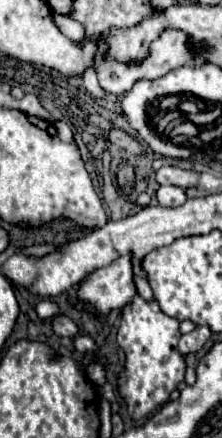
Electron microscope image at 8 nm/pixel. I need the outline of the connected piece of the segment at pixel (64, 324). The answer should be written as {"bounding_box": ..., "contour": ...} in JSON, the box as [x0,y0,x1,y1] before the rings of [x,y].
{"bounding_box":[53,315,79,337],"contour":[[[57,315],[53,317],[53,331],[59,335],[59,337],[75,337],[79,333],[77,325],[65,317],[65,315]]]}

